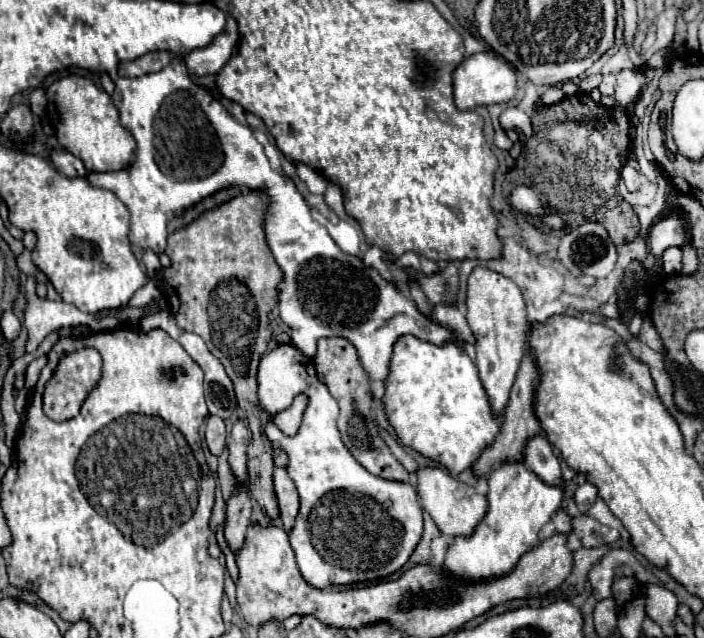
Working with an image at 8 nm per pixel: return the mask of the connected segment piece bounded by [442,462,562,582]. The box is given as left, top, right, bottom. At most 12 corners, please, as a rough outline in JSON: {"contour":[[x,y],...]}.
{"contour":[[520,462],[490,474],[484,514],[444,572],[510,574],[538,546],[562,488]]}

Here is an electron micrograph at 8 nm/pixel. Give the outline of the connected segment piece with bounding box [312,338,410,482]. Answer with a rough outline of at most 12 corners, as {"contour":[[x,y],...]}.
{"contour":[[320,338],[316,372],[344,446],[370,474],[408,482],[372,418],[370,380],[346,338]]}

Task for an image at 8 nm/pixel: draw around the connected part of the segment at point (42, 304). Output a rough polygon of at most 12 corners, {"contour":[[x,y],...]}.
{"contour":[[26,280],[24,326],[28,346],[62,326],[86,324],[94,332],[120,326],[116,316],[84,314],[62,300],[36,294]]}

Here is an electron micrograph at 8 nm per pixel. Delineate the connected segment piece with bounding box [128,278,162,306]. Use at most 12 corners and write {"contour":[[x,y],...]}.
{"contour":[[152,278],[136,290],[128,306],[146,306],[160,296],[158,280]]}

